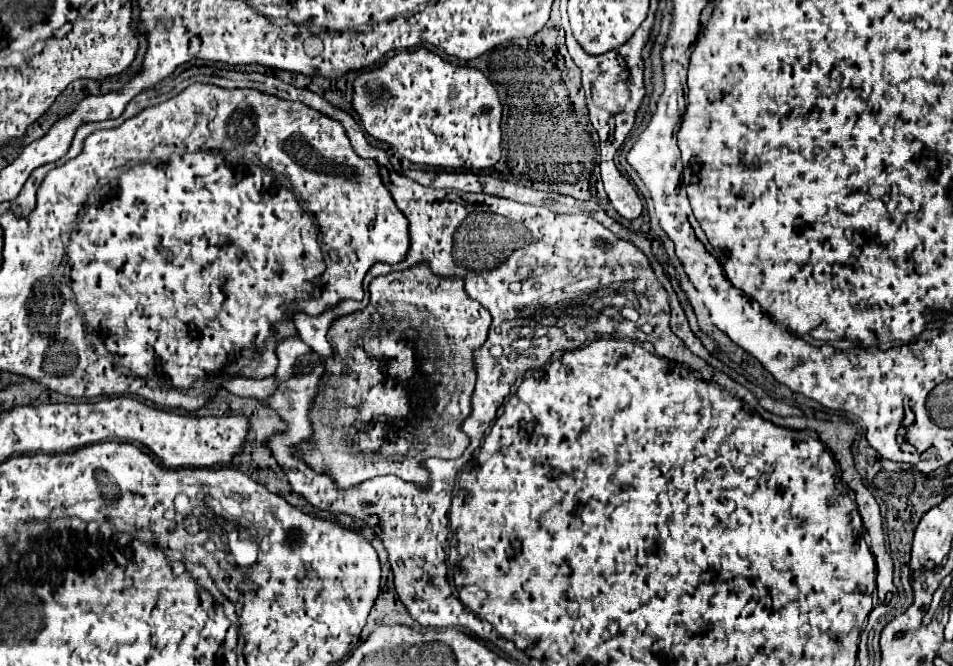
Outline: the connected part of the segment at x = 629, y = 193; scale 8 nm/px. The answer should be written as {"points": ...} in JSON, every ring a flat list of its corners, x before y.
{"points":[[600,150,600,170,602,170,604,190,616,212,626,220,634,220,642,214,642,200,636,188,616,168,614,164,616,152,618,150]]}

